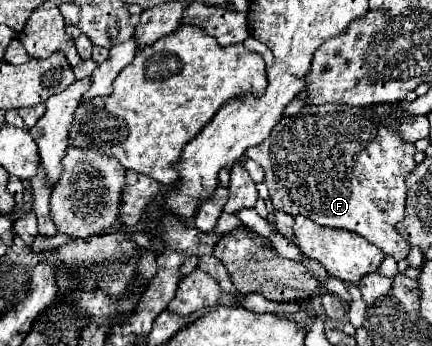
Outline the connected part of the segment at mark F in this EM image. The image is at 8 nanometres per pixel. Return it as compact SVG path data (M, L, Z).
M303 106L297 116L283 118L265 142L249 148L245 156L263 166L265 184L275 210L283 210L291 216L303 214L321 226L351 230L375 244L385 256L397 262L407 258L411 246L401 238L395 226L405 218L405 178L415 168L415 146L411 142L401 142L395 132L389 132L371 108Z

